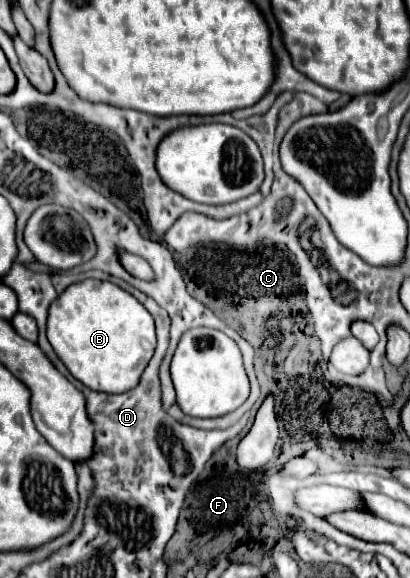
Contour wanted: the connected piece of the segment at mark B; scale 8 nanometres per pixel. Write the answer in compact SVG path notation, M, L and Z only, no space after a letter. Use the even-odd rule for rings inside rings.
M86 279L70 285L48 311L48 341L52 343L56 355L64 361L68 371L94 391L120 393L136 387L144 367L150 363L156 351L156 327L152 315L142 307L142 303L110 281Z

